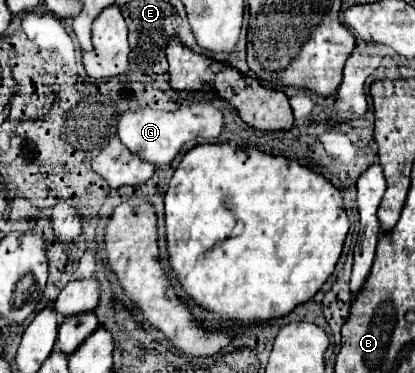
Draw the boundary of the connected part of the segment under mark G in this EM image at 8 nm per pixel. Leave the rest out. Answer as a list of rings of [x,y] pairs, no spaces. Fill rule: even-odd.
[[[191,104],[181,106],[175,112],[163,112],[153,108],[139,108],[139,110],[127,110],[119,118],[119,138],[121,142],[131,150],[143,156],[143,160],[165,166],[171,164],[173,158],[181,152],[183,144],[189,140],[201,140],[201,142],[215,142],[223,128],[223,114],[213,104]]]

